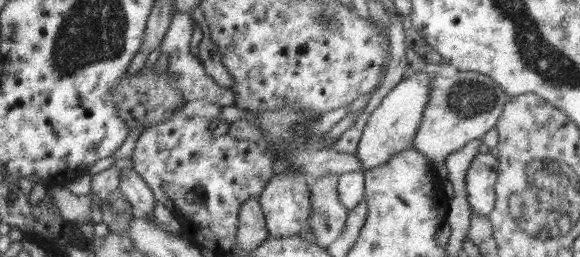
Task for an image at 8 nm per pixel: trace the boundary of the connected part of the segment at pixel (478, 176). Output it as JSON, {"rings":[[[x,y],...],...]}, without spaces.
{"rings":[[[491,153],[476,154],[466,176],[468,204],[472,214],[488,217],[495,208],[495,186],[499,176],[500,160]]]}

